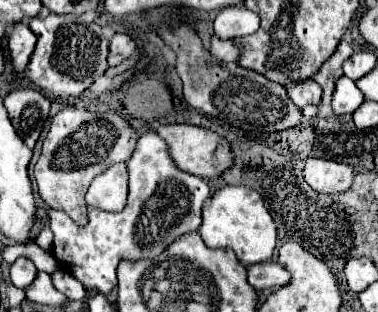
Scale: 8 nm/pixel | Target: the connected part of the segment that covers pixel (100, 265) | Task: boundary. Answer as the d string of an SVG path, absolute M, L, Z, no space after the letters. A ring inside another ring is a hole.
M146 132L138 138L128 160L128 174L130 192L124 210L118 214L88 206L88 224L76 226L68 214L58 210L48 212L54 232L52 256L82 282L88 292L110 294L116 286L116 266L122 260L154 260L172 242L196 232L202 224L202 204L210 196L210 188L202 178L174 166L166 142L156 132Z

